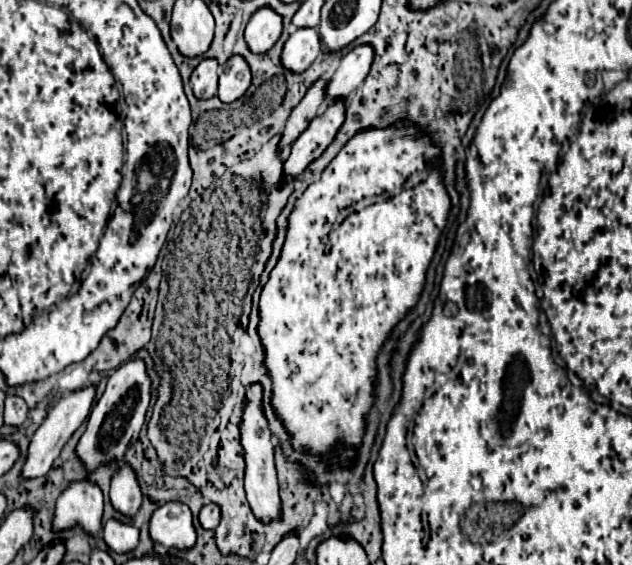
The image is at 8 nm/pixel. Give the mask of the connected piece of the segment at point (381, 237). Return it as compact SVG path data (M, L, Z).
M410 125L400 127L388 127L388 129L370 129L358 133L352 141L348 141L342 151L334 157L334 161L326 167L322 177L312 183L304 195L298 199L296 209L290 215L288 221L288 235L282 249L282 257L278 265L270 273L270 281L262 289L260 295L260 339L262 345L266 345L266 367L270 369L274 393L272 393L272 405L278 413L278 417L284 421L286 429L292 435L292 443L298 451L308 449L310 453L324 453L328 447L332 447L338 441L346 441L350 445L360 445L362 433L364 433L364 417L374 401L374 379L376 379L376 353L392 327L406 315L406 311L418 301L418 295L423 290L426 272L438 245L438 237L446 225L446 217L450 211L450 197L446 195L446 189L442 185L440 169L438 169L438 149L430 143L428 137L418 135Z

